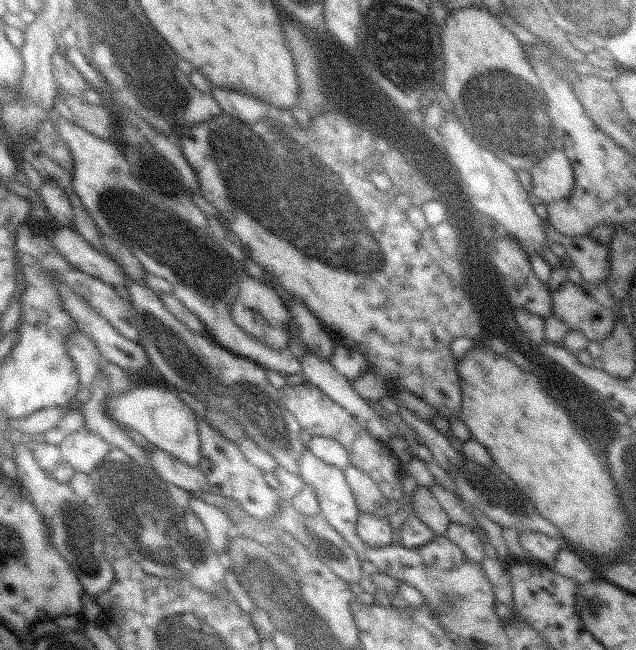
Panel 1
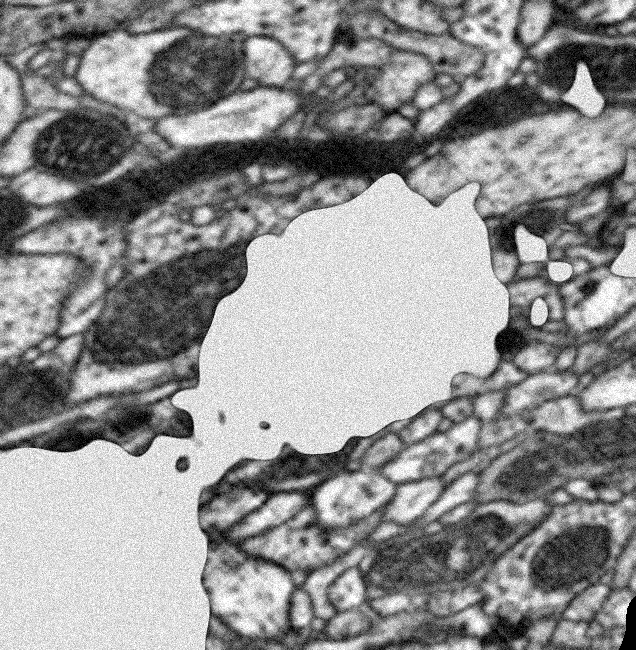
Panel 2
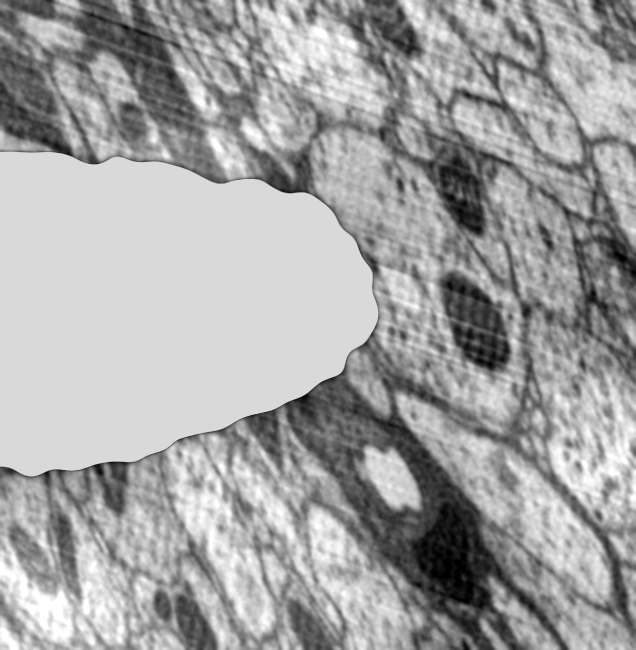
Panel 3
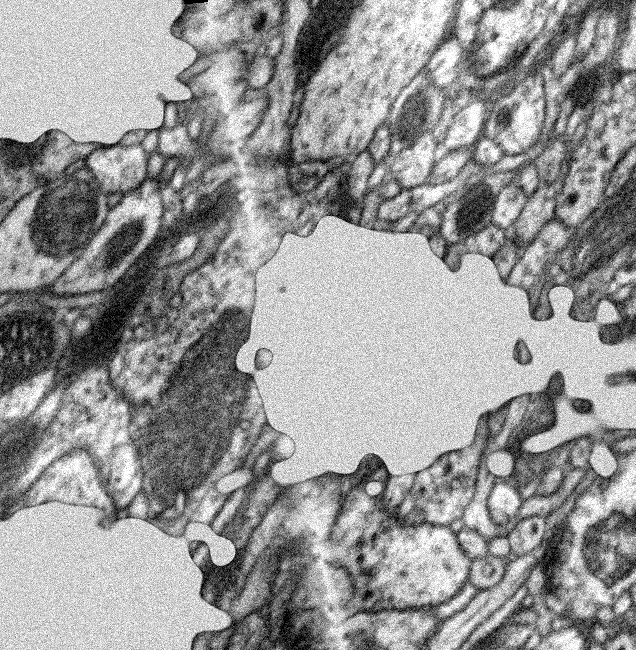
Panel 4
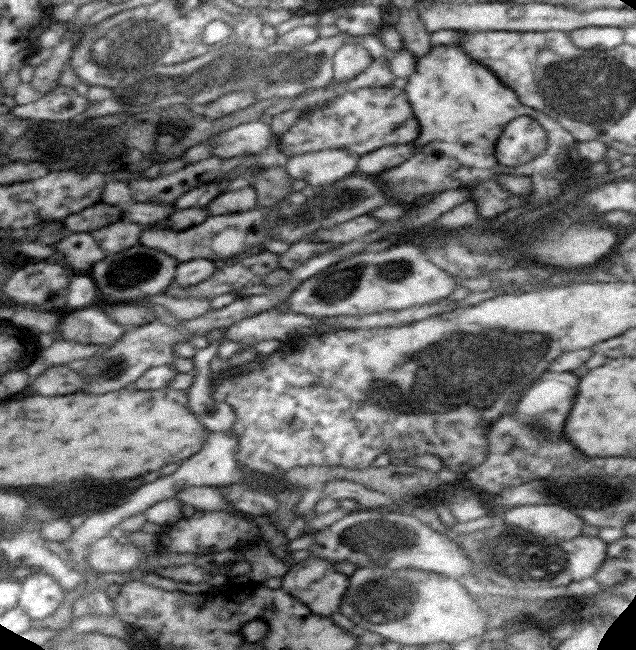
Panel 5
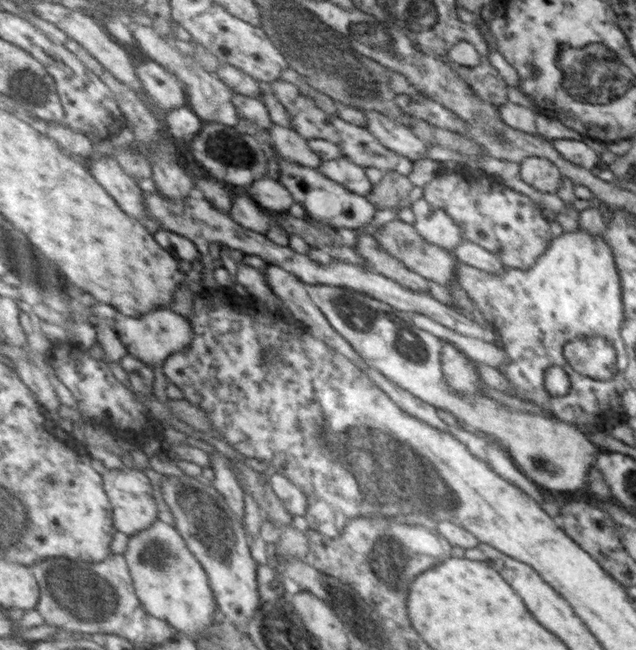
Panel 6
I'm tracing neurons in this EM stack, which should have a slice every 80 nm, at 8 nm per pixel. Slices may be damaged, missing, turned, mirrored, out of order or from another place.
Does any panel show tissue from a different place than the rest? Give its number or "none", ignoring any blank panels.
3

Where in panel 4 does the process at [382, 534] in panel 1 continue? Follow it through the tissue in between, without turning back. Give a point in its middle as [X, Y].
[507, 207]

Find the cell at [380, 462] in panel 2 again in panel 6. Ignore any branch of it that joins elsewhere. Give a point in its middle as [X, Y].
[391, 192]

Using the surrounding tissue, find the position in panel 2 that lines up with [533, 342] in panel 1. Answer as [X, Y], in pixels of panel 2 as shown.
[413, 132]

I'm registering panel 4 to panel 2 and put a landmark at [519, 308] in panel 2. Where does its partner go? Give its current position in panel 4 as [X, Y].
[462, 175]

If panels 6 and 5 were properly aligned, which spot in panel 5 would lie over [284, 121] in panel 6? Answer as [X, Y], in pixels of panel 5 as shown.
[144, 213]

